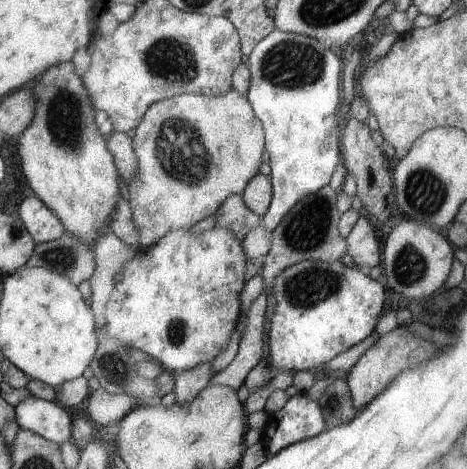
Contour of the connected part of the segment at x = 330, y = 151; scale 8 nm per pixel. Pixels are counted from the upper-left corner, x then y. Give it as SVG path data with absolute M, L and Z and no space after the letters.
M275 28L248 53L248 64L251 83L245 96L252 103L257 117L266 122L266 152L270 157L269 177L273 183L273 200L268 212L261 217L261 225L268 234L272 234L301 198L317 193L330 182L340 160L340 128L336 122L340 102L340 60L332 50L324 48L318 39Z

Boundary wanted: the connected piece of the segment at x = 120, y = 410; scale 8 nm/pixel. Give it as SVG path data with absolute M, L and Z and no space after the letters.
M101 386L88 397L88 416L104 428L110 422L124 418L137 406L136 402L130 395L109 393Z

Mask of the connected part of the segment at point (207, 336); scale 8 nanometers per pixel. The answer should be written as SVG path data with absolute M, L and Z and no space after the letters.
M215 226L202 234L198 234L198 236L194 230L185 228L174 229L166 233L164 237L159 238L154 244L148 245L140 252L138 251L137 255L123 266L121 272L124 277L110 293L103 314L103 322L107 328L107 335L119 340L128 348L138 348L138 350L150 354L154 360L164 366L165 370L171 371L174 374L178 374L186 369L192 369L202 363L212 362L222 348L227 345L230 339L230 332L232 332L234 326L236 326L236 320L238 320L238 314L240 314L240 292L242 292L244 280L246 280L244 275L247 260L248 258L240 239L231 230Z

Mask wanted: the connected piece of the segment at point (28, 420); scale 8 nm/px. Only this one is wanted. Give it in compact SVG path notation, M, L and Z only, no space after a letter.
M34 395L15 406L19 427L61 445L71 436L71 416L55 401L45 401Z

